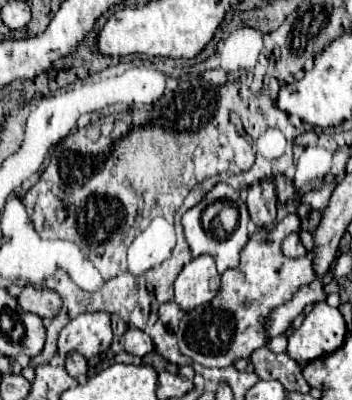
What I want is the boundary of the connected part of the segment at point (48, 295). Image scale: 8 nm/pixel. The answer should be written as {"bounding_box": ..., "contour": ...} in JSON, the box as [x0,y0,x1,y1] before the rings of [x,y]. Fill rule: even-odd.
{"bounding_box":[18,285,62,319],"contour":[[[26,285],[22,289],[22,293],[18,295],[18,305],[22,307],[22,311],[36,313],[42,319],[44,317],[54,319],[54,315],[58,315],[58,311],[62,307],[62,299],[60,299],[60,295],[56,291]]]}

